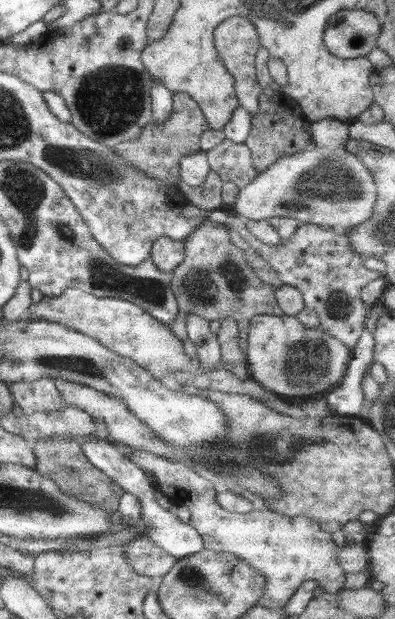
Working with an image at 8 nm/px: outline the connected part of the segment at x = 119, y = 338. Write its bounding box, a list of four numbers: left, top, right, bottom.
[27,288,209,379]

